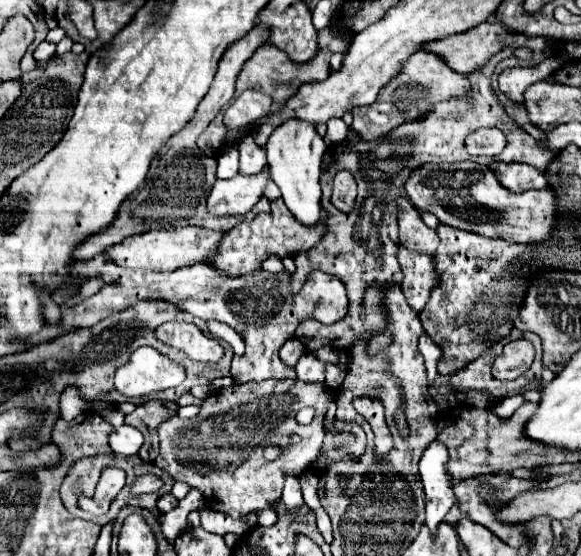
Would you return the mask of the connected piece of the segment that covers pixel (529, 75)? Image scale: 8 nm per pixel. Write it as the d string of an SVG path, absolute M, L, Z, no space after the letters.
M545 59L541 65L537 67L511 67L511 69L505 69L501 75L499 75L499 89L503 93L507 93L511 99L515 101L521 101L523 97L523 91L533 85L535 81L541 81L545 79L547 75L551 75L555 69L559 67L557 59Z

